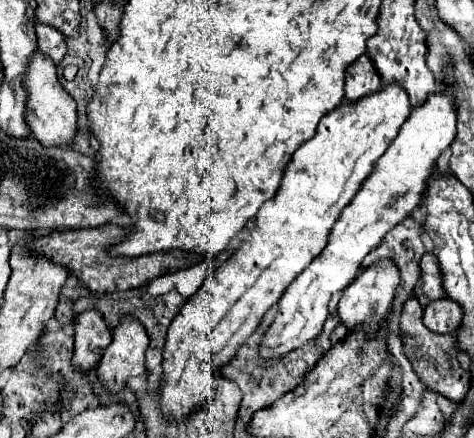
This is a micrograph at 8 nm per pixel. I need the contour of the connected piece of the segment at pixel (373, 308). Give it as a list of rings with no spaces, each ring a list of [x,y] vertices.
[[[378,259],[378,261],[374,261],[374,265],[362,269],[362,273],[352,281],[352,285],[348,285],[348,289],[340,297],[338,315],[340,315],[342,325],[346,325],[348,331],[362,325],[366,329],[366,333],[372,337],[378,331],[380,321],[390,311],[390,305],[394,299],[394,289],[398,283],[400,283],[400,275],[398,275],[398,267],[394,265],[394,259]]]

